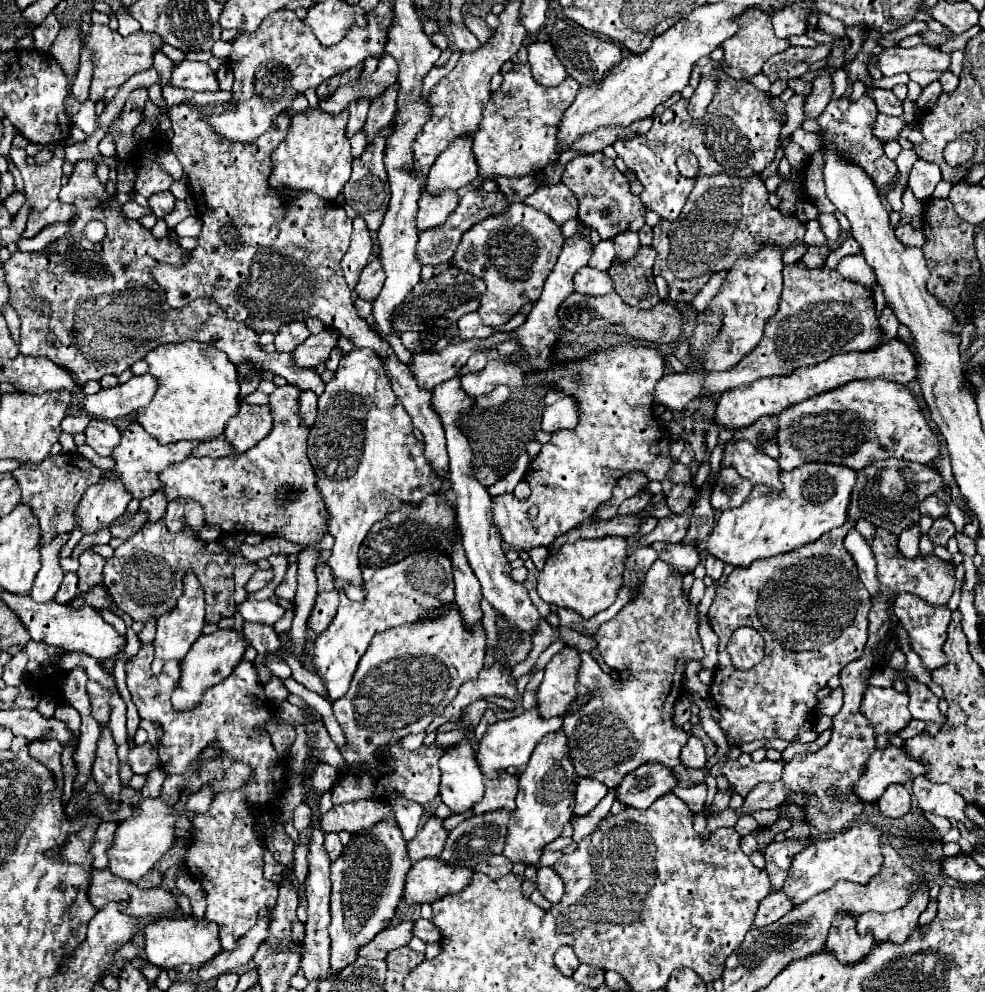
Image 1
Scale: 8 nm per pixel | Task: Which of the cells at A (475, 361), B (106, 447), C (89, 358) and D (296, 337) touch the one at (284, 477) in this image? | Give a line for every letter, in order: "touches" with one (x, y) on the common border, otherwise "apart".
A: apart
B: apart
C: touches (295, 385)
D: apart

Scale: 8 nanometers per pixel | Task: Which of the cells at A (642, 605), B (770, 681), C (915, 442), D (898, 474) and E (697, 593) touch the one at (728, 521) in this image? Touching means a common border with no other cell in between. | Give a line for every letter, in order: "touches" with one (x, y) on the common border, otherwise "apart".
A: apart
B: touches (793, 549)
C: touches (820, 462)
D: touches (850, 495)
E: apart

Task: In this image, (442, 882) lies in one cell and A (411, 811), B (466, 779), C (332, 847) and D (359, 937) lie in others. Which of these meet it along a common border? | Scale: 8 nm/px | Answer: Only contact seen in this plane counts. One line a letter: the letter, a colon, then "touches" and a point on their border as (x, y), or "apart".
A: apart
B: apart
C: apart
D: touches (405, 879)

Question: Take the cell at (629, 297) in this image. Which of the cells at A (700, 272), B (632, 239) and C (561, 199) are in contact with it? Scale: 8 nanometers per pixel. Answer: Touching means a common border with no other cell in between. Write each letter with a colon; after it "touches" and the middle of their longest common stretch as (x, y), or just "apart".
A: touches (654, 258)
B: touches (631, 259)
C: apart

